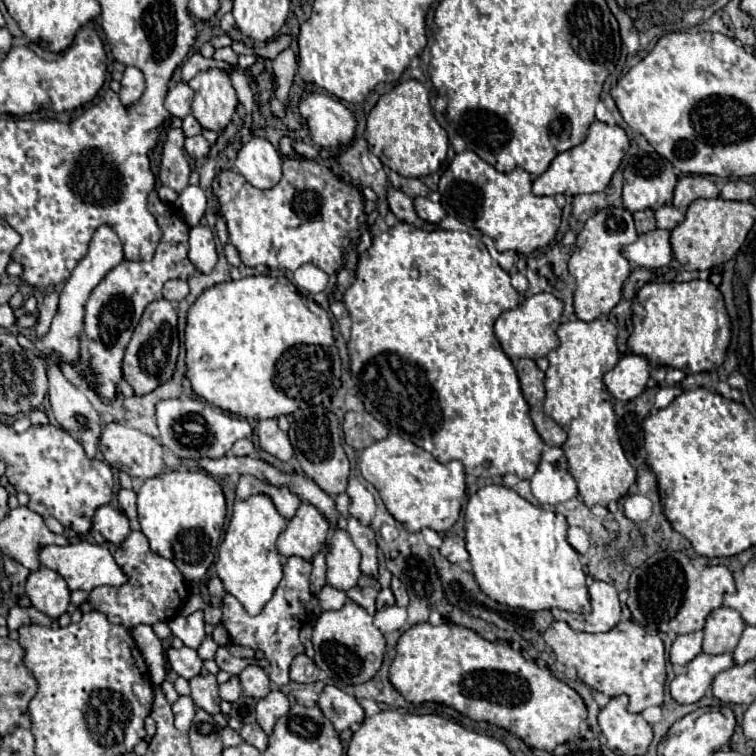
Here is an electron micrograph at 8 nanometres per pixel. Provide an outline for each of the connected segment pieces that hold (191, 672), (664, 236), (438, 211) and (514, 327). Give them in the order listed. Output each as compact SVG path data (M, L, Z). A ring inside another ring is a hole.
M182 647L182 649L168 649L166 653L168 657L168 663L170 667L184 679L192 679L196 675L200 675L202 667L204 667L204 661L198 657L198 651L196 649L190 649L190 647Z
M656 229L650 233L642 233L636 243L626 245L622 255L636 267L644 269L658 269L668 265L674 255L670 247L670 231Z
M416 197L414 207L416 207L418 217L428 221L428 223L440 223L446 217L446 211L442 209L442 205L434 203L434 201L426 199L426 197Z
M538 293L532 297L526 297L518 307L504 311L494 325L494 333L504 349L504 353L514 359L514 357L530 357L530 359L540 359L546 357L552 349L558 347L558 337L556 329L562 321L564 313L564 301L554 297L552 293Z

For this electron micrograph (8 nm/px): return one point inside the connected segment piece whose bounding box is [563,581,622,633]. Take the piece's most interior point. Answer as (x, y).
(606, 610)

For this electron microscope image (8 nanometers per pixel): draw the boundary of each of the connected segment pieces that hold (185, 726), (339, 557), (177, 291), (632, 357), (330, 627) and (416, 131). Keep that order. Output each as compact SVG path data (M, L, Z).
M180 697L174 705L172 705L172 711L176 715L176 729L182 731L182 733L188 733L188 729L192 727L192 719L194 719L194 703L190 697Z
M334 529L330 551L326 553L326 585L348 591L356 587L360 575L360 551L356 551L344 529Z
M174 279L174 281L164 283L164 299L178 303L178 301L182 301L186 295L188 295L188 283L186 283L186 281Z
M628 353L624 355L618 365L604 375L604 383L608 391L620 399L620 401L630 401L638 397L650 379L650 365L646 357Z
M348 601L342 609L338 611L322 611L320 617L314 623L314 663L318 669L322 669L338 687L348 687L348 685L360 685L370 681L384 659L384 635L380 629L374 625L372 615L368 615L360 605Z
M400 81L390 93L382 95L368 115L366 141L370 151L392 171L404 177L426 177L440 169L448 151L446 131L438 125L426 87L416 81Z

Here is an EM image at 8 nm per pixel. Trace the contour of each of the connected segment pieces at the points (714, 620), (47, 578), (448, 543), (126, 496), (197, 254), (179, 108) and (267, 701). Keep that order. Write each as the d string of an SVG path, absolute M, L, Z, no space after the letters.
M720 607L712 611L704 627L704 653L732 653L740 641L744 627L746 623L742 621L738 611L730 607Z
M48 567L30 573L30 577L26 579L26 595L36 609L44 611L54 619L66 613L70 605L70 589L64 577Z
M454 535L454 537L446 537L442 547L440 547L440 553L442 557L446 557L450 563L460 563L460 561L466 561L470 555L466 551L466 543L460 535Z
M120 489L118 493L118 503L122 507L122 511L130 517L130 527L132 529L140 529L140 523L136 519L136 493L130 491L130 489Z
M196 225L190 229L190 251L188 259L200 273L210 273L218 261L214 235L206 225Z
M178 81L178 83L170 89L170 93L168 93L166 101L164 101L164 107L166 107L174 117L184 119L184 117L190 113L192 97L194 97L194 91L190 89L190 85L184 83L184 81Z
M272 691L264 699L256 701L256 715L258 715L258 725L266 735L272 733L274 723L286 715L290 709L290 699L282 691Z

